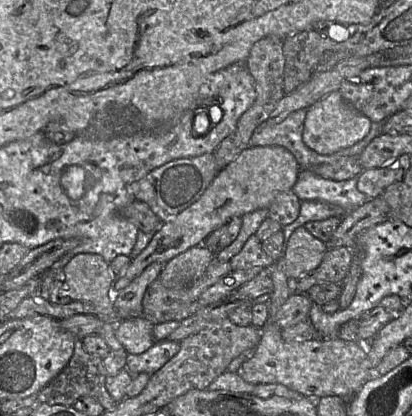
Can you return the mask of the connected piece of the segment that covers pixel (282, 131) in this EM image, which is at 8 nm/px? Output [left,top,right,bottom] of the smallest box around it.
[248,108,383,170]

